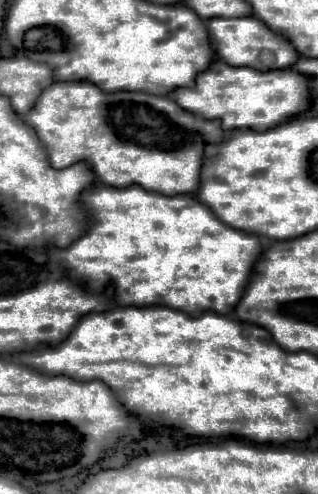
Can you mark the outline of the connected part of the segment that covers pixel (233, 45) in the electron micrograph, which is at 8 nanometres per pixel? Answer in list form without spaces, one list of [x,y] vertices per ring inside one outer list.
[[[243,16],[243,18],[211,18],[207,22],[209,40],[213,44],[215,56],[223,62],[229,62],[229,66],[249,66],[255,70],[269,71],[291,68],[299,54],[297,50],[279,34],[271,32],[261,20],[255,16]]]

